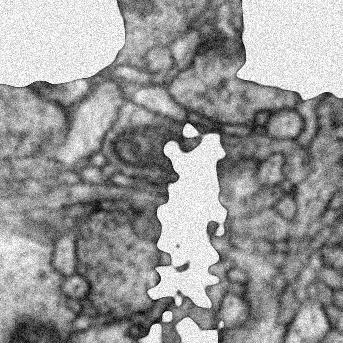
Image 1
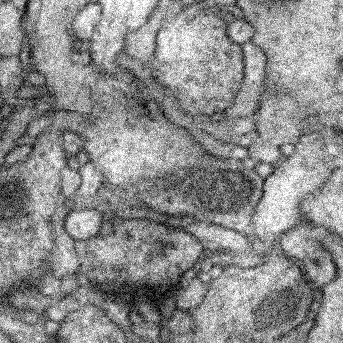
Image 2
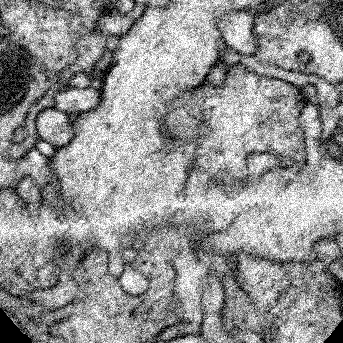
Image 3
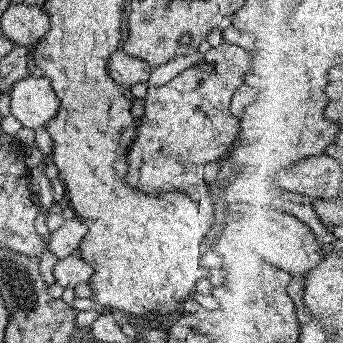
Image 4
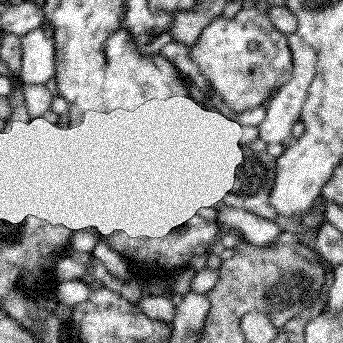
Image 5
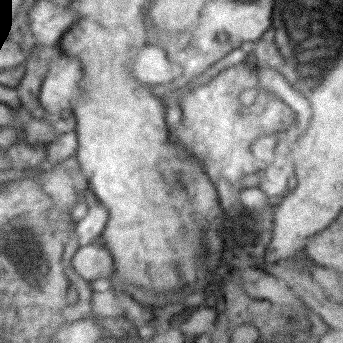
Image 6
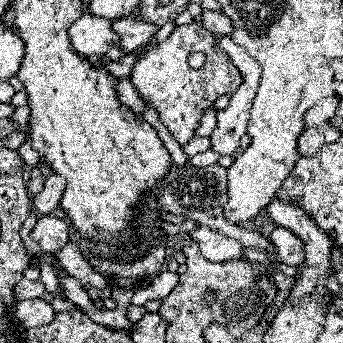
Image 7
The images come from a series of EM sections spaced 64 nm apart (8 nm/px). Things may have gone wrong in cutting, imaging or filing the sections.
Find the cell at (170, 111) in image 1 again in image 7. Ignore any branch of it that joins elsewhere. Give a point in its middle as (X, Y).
(217, 247)

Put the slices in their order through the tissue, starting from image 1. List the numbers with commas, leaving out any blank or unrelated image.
1, 2, 5, 7, 6, 3, 4

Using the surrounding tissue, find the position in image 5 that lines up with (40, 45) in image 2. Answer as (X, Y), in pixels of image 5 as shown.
(68, 71)

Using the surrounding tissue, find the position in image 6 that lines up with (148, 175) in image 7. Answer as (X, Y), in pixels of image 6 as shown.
(193, 208)

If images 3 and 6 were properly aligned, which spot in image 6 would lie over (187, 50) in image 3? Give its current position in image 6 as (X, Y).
(134, 116)

